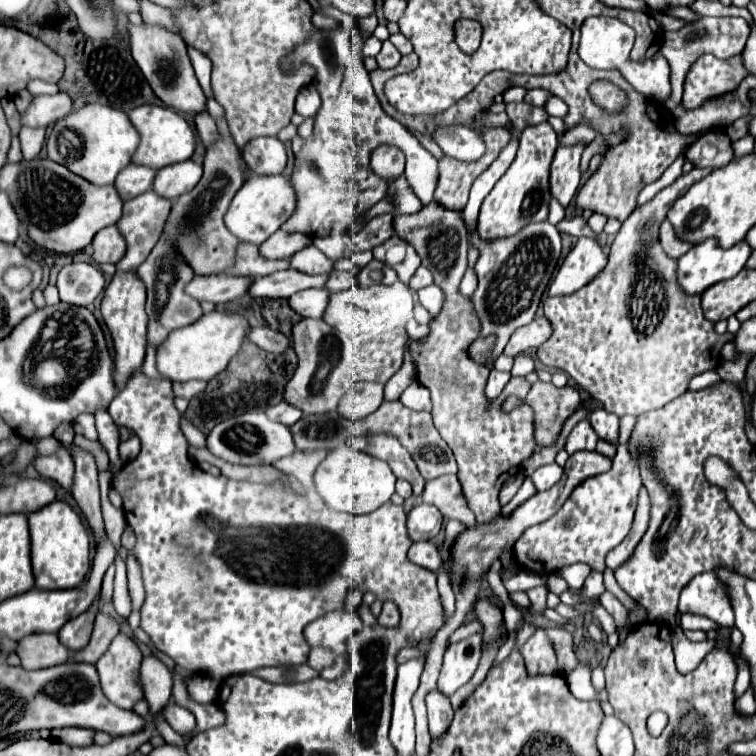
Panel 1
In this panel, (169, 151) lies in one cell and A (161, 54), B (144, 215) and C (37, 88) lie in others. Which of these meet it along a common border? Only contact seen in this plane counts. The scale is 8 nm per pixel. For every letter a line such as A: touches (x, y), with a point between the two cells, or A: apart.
A: touches (174, 109)
B: apart
C: apart

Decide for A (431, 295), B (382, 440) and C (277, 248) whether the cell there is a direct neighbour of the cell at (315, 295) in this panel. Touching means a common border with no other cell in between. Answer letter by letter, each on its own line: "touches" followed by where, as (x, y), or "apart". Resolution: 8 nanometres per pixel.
A: apart
B: apart
C: apart

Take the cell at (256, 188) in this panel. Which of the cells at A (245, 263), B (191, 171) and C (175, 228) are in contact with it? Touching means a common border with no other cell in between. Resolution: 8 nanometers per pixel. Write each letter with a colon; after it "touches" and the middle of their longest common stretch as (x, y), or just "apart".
A: touches (249, 243)
B: apart
C: touches (227, 211)

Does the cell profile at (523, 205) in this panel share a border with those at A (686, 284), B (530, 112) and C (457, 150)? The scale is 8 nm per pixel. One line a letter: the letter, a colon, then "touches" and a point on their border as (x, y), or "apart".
A: apart
B: touches (534, 125)
C: apart

